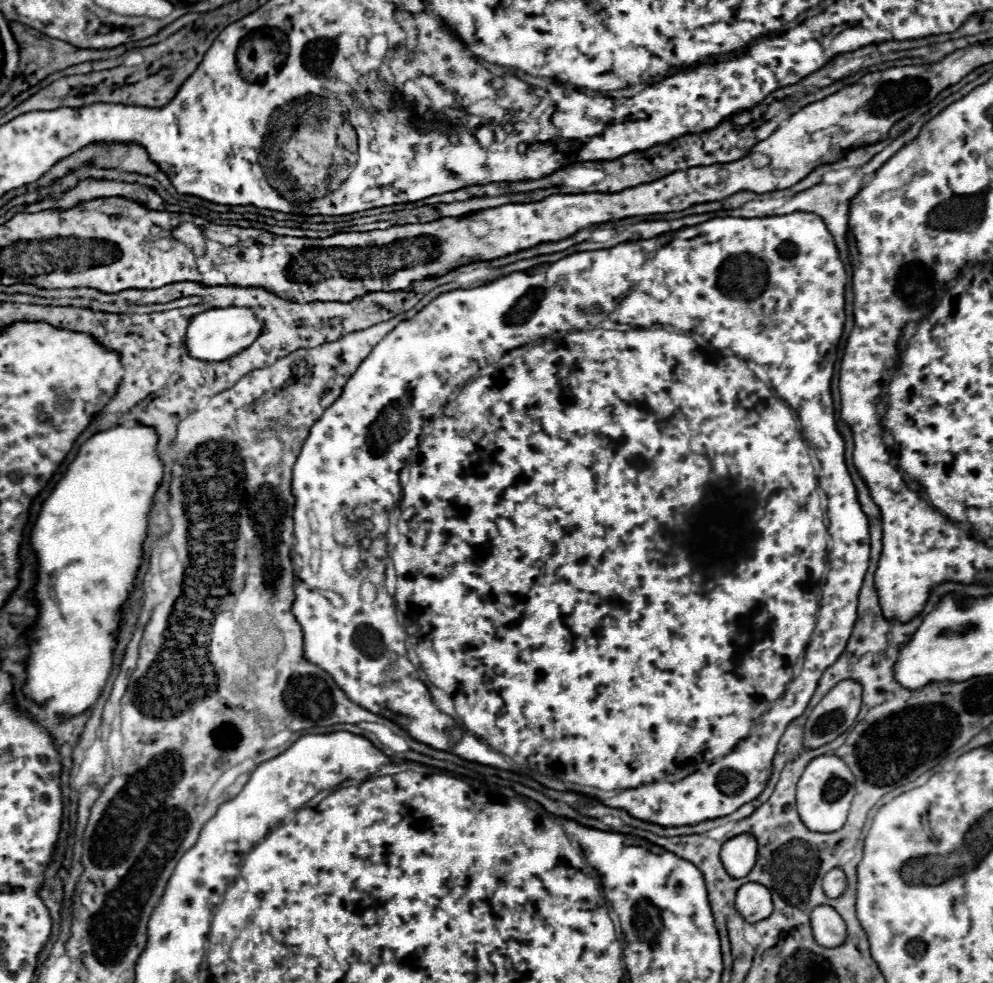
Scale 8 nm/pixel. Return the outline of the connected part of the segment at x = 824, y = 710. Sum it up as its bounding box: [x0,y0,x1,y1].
[804,681,862,749]

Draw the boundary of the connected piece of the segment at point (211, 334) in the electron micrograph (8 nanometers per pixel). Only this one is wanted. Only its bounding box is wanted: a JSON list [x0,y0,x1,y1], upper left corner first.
[186,307,262,361]

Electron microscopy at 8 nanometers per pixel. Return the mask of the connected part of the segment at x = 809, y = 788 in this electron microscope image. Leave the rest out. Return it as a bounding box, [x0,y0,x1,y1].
[796,755,854,833]

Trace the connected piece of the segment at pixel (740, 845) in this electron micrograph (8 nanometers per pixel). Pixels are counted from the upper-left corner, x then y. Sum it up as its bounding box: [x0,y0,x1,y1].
[720,833,756,879]

